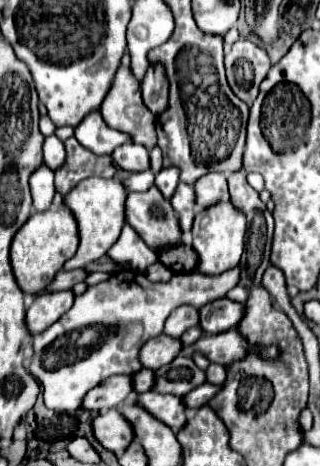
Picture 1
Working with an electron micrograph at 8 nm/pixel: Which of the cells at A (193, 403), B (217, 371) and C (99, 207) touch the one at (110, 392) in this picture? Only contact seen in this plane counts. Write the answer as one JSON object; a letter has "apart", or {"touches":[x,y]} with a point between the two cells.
{"A":"apart","B":"apart","C":"apart"}

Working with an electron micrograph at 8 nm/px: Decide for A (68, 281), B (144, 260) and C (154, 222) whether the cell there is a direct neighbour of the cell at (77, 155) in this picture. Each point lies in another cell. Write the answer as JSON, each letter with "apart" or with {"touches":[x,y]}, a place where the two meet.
{"A":"apart","B":"apart","C":"apart"}

